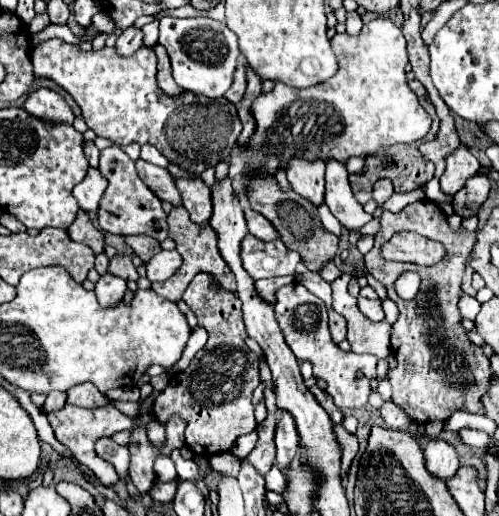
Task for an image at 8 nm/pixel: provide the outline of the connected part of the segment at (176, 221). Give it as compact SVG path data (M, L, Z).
M173 207L169 217L167 217L167 223L169 223L169 237L177 243L177 253L181 255L183 263L181 267L167 279L167 281L161 281L161 283L153 283L153 291L169 301L181 301L183 297L183 291L187 289L187 285L191 283L191 279L197 275L197 273L209 273L213 275L215 279L215 285L217 289L225 289L225 291L231 291L235 293L235 277L231 273L231 269L227 267L227 263L223 263L223 257L219 255L219 249L217 249L217 239L215 239L215 231L209 223L203 223L203 225L197 225L189 219L189 213L185 207Z

